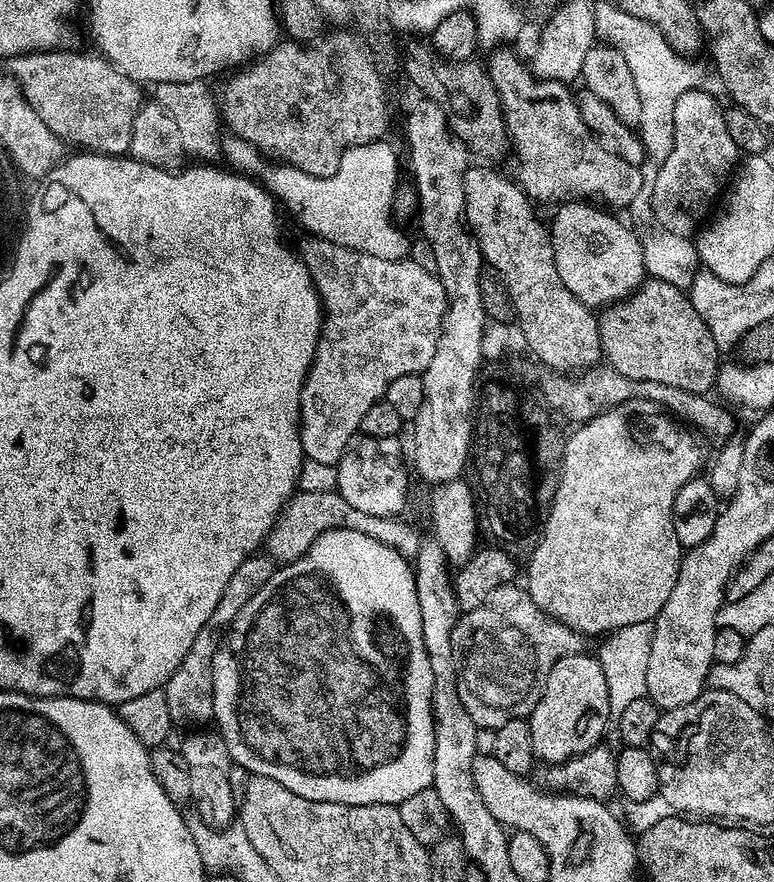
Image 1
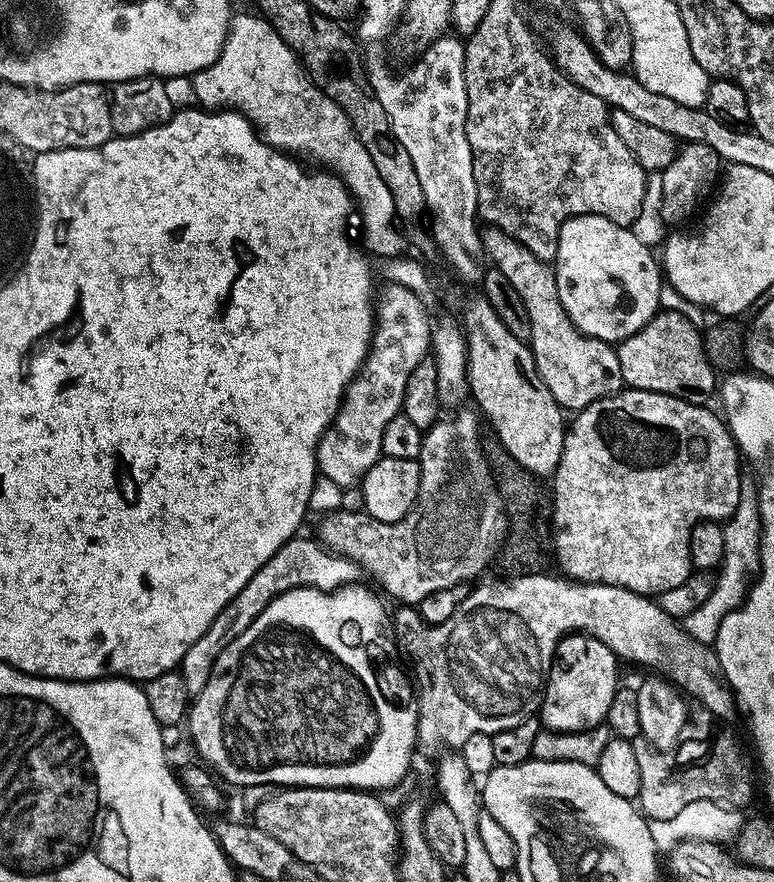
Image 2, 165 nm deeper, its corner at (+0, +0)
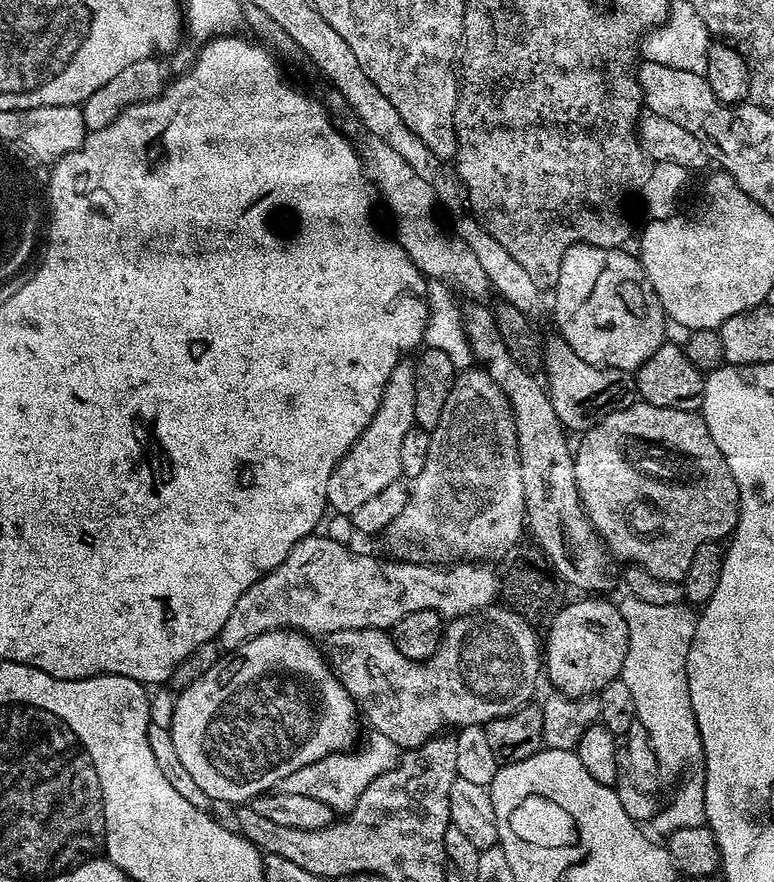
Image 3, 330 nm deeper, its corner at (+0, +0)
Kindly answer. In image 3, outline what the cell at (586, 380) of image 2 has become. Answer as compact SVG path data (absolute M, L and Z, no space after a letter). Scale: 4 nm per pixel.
M558 334L553 335L553 340L545 345L542 368L548 371L546 387L554 414L558 414L565 429L573 433L583 434L606 418L606 414L614 414L614 410L626 410L626 406L637 403L636 377L633 373L617 368L599 368L578 358L578 354L574 354L574 350L570 350L570 346Z

